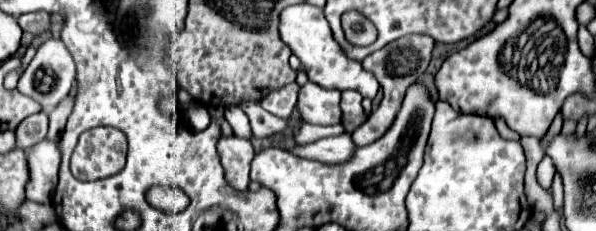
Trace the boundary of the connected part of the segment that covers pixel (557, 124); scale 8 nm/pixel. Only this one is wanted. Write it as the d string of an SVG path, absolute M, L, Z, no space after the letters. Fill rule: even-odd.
M561 111L557 113L557 116L555 116L545 138L541 141L541 146L545 150L547 147L547 142L549 142L552 137L554 137L556 134L558 134L562 128L563 125L563 118Z

